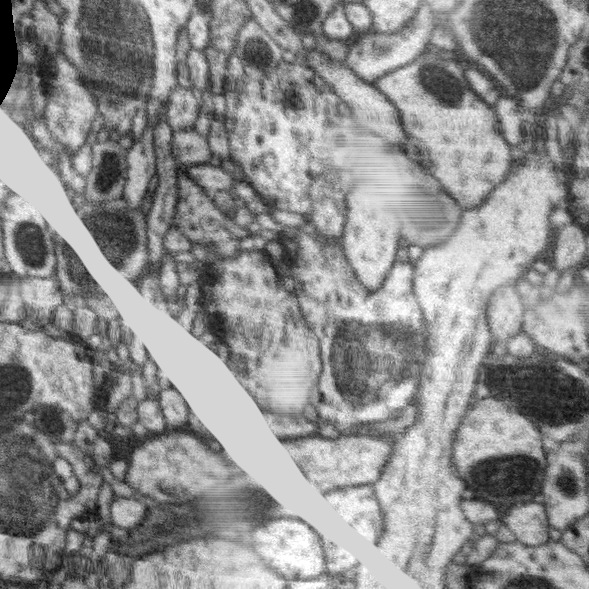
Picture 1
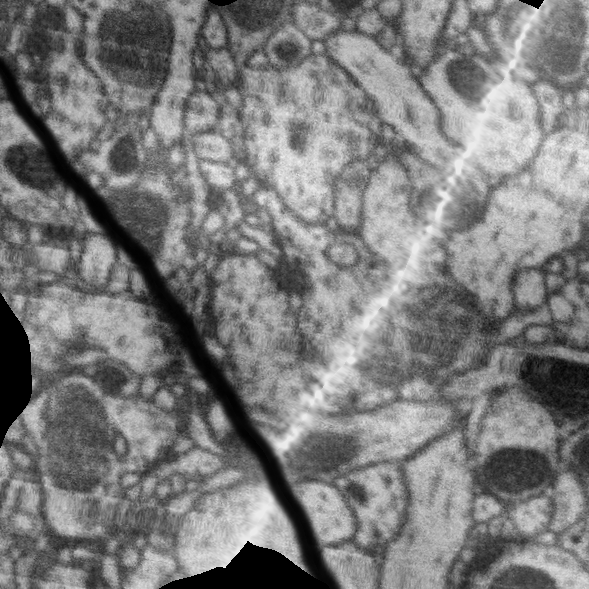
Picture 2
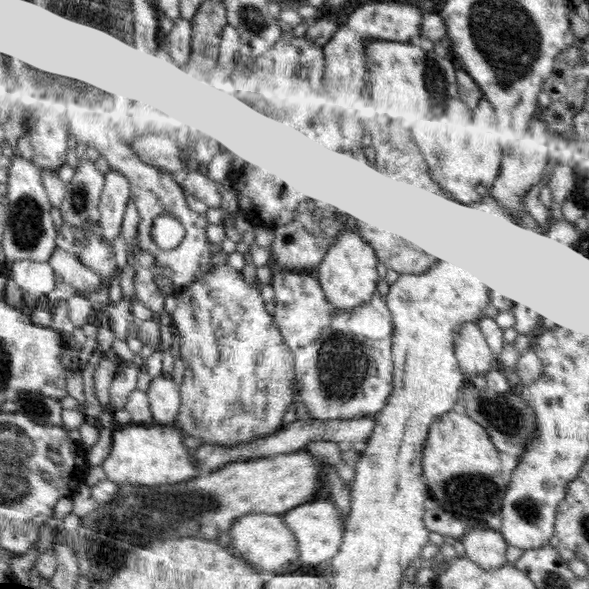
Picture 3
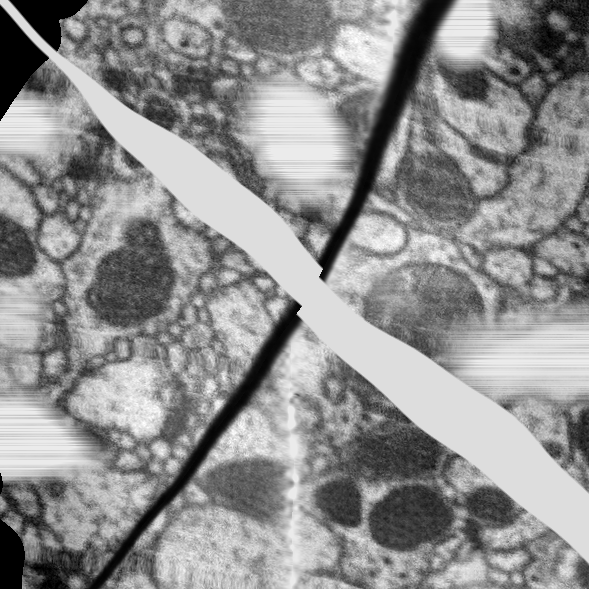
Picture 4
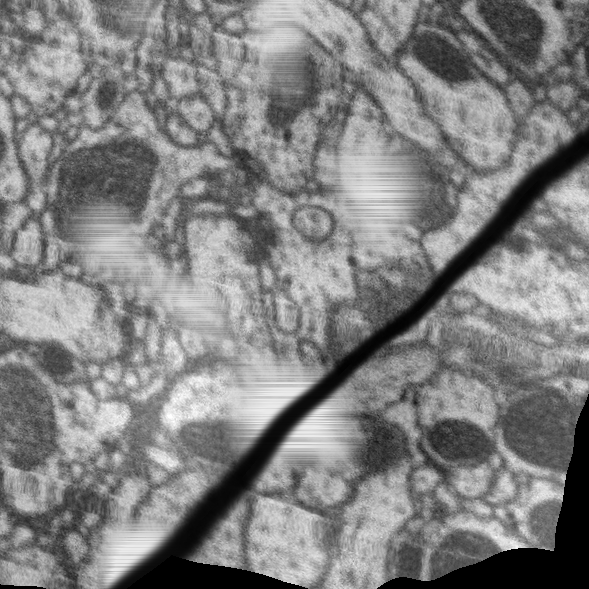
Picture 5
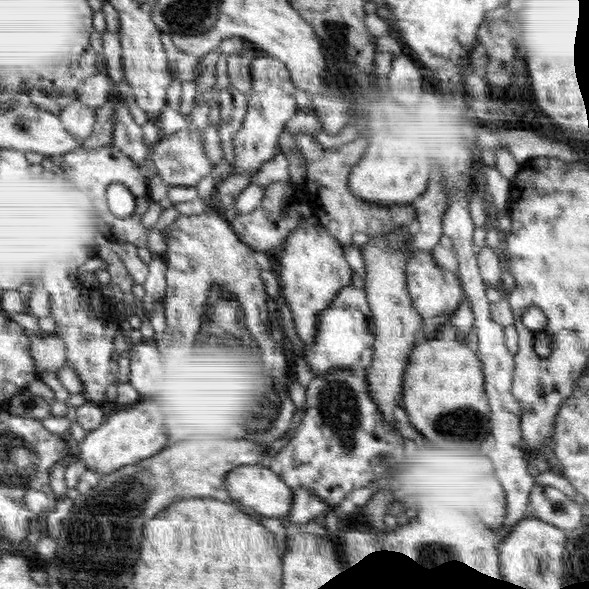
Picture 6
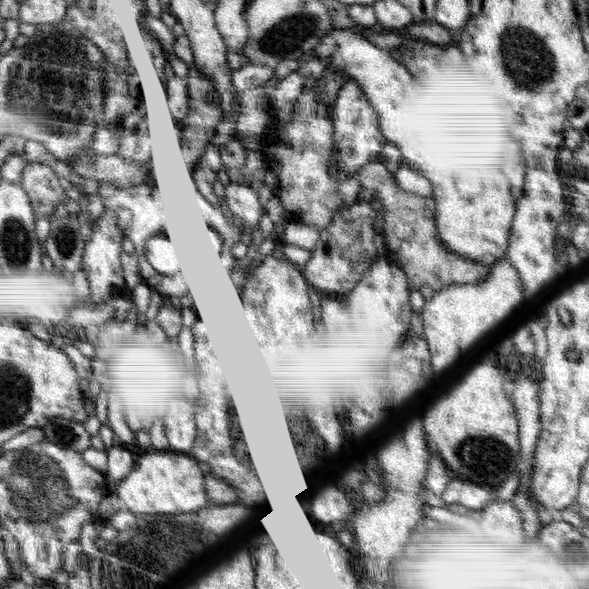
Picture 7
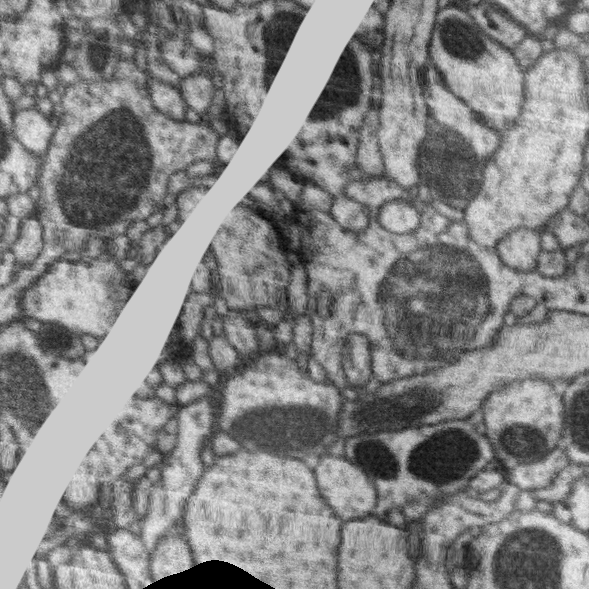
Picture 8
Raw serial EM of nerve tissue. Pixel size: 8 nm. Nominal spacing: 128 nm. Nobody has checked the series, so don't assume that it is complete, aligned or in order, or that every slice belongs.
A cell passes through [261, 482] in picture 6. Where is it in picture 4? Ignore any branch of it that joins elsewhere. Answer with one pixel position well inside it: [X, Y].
[312, 547]

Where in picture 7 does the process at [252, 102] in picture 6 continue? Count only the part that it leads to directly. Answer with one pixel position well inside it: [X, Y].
[358, 139]

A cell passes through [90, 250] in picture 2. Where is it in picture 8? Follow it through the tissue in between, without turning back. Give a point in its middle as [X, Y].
[30, 245]

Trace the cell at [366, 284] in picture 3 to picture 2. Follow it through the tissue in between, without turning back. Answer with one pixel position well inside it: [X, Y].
[387, 229]

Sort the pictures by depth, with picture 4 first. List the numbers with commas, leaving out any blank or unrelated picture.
4, 8, 5, 2, 1, 3, 7, 6

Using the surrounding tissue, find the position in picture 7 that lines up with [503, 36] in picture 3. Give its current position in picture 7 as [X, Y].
[520, 62]

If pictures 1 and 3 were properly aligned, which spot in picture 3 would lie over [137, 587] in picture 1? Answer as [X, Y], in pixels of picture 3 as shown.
[120, 570]

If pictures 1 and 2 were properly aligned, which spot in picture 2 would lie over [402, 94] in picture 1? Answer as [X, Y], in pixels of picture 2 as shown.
[433, 90]

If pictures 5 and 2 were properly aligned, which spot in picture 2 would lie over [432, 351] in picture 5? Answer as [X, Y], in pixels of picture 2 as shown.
[498, 381]

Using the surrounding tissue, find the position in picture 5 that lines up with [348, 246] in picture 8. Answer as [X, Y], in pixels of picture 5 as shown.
[306, 252]

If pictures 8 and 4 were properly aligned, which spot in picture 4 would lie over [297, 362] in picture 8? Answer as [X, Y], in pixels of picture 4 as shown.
[255, 417]

